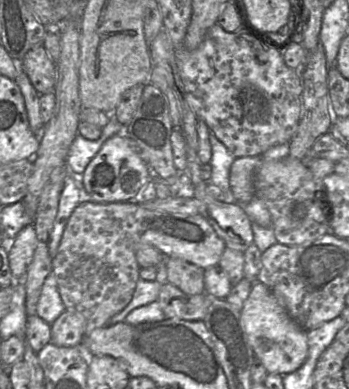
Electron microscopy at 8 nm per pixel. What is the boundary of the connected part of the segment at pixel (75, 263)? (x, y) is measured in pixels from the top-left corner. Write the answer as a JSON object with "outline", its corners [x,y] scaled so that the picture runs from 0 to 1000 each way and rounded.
{"outline":[[[238,519],[223,527],[206,545],[178,604],[160,656],[149,663],[149,704],[160,715],[163,740],[189,797],[212,799],[229,807],[241,823],[241,866],[278,843],[307,838],[309,825],[350,799],[378,771],[395,720],[401,717],[401,684],[390,666],[390,630],[427,627],[453,640],[479,663],[507,663],[556,679],[573,689],[593,692],[607,684],[625,684],[633,656],[639,653],[648,627],[622,604],[610,584],[579,553],[533,555],[519,550],[484,550],[470,545],[438,542],[410,535],[395,519],[347,519],[347,522],[272,522]]]}

